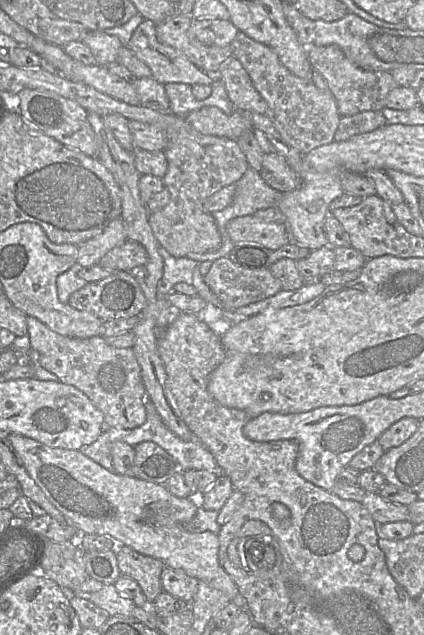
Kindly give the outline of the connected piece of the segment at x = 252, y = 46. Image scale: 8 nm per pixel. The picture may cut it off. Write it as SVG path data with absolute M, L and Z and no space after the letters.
M240 31L231 48L233 57L240 61L255 89L267 102L267 117L288 145L304 155L334 141L341 116L326 79L318 71L314 70L311 82L295 76L280 62L273 49Z

